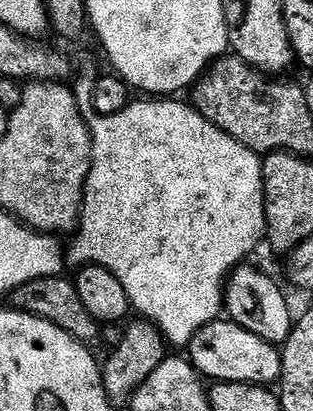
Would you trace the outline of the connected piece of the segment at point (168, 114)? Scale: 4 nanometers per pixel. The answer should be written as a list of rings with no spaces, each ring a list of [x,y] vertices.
[[[80,92],[78,98],[79,110],[83,118],[87,120],[87,126],[91,132],[91,170],[83,192],[83,209],[79,212],[79,223],[73,234],[75,242],[72,243],[71,249],[69,245],[66,250],[66,260],[70,264],[72,261],[75,267],[92,264],[113,271],[113,275],[117,275],[117,279],[121,279],[131,300],[132,310],[140,318],[156,325],[159,332],[172,346],[190,346],[197,330],[220,316],[225,305],[227,278],[246,262],[243,260],[258,247],[259,241],[261,245],[264,240],[267,220],[263,206],[263,162],[260,154],[245,147],[237,139],[233,139],[225,131],[218,129],[213,123],[209,123],[188,102],[186,105],[185,102],[179,101],[183,99],[135,99],[125,107],[125,111],[117,111],[117,115],[100,117],[95,112],[90,92]]]

